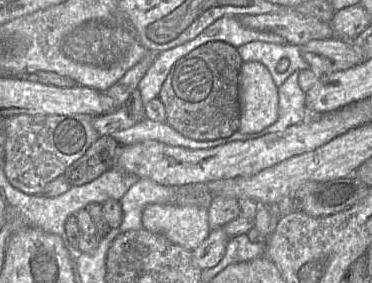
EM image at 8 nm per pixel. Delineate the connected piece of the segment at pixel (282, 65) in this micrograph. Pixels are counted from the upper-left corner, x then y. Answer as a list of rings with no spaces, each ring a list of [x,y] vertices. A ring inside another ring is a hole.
[[[252,41],[238,47],[238,50],[244,62],[262,63],[270,72],[277,87],[280,87],[294,72],[310,68],[302,55],[301,46],[288,42],[275,44]]]

